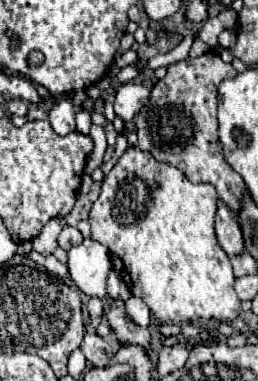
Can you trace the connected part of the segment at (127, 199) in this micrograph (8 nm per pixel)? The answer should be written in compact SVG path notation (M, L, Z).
M130 146L124 154L122 154L122 160L110 170L110 174L104 178L102 182L102 192L98 196L98 200L92 204L92 210L90 210L90 226L92 226L92 238L98 240L100 244L104 244L108 250L110 250L110 256L112 256L112 264L114 264L114 270L120 272L122 280L126 282L126 286L130 288L130 292L138 298L142 298L150 312L162 320L162 322L174 322L174 324L188 324L188 322L198 322L198 320L218 320L218 322L230 322L234 320L238 314L240 314L240 298L236 296L234 292L234 274L232 274L232 264L230 264L230 258L226 256L226 252L218 246L218 240L216 240L216 234L214 234L214 214L216 214L216 188L212 184L194 184L190 182L182 170L170 166L170 164L164 164L164 162L158 162L154 160L154 156L150 152L142 152L134 146Z

